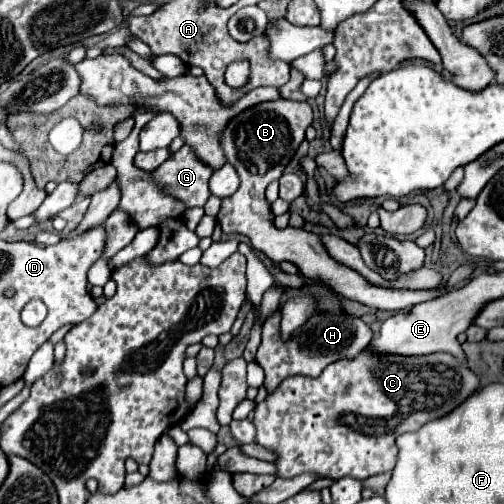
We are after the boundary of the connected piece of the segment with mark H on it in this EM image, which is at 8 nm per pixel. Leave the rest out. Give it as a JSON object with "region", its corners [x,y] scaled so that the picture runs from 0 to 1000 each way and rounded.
{"region":[[[627,619],[611,639],[591,651],[579,671],[563,675],[556,671],[556,631],[536,627],[520,647],[520,679],[508,698],[508,718],[524,734],[524,770],[532,782],[540,782],[556,758],[571,746],[611,746],[631,750],[635,738],[643,738],[647,726],[671,714],[698,714],[714,702],[714,694],[726,694],[726,687],[738,675],[738,655],[730,643],[722,643],[702,623],[663,623],[663,619]]]}

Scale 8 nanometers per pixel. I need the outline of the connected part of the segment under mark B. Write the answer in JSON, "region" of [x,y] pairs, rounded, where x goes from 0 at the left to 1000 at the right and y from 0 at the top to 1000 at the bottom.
{"region":[[[540,198],[520,202],[516,210],[504,210],[500,218],[484,218],[484,226],[468,230],[452,254],[440,266],[440,290],[448,298],[452,321],[468,333],[476,349],[476,373],[440,397],[433,440],[440,448],[440,460],[464,460],[484,464],[496,472],[500,492],[524,500],[544,520],[579,520],[591,528],[595,544],[603,552],[627,552],[635,563],[647,563],[655,575],[663,575],[675,587],[687,587],[694,595],[718,599],[746,615],[802,615],[817,611],[833,599],[861,595],[877,583],[885,583],[885,571],[869,575],[794,575],[794,571],[762,571],[742,567],[726,552],[718,552],[706,536],[667,520],[643,492],[639,476],[627,464],[603,460],[595,452],[563,452],[552,456],[544,448],[544,425],[536,417],[536,405],[528,401],[524,377],[540,357],[552,357],[560,349],[563,329],[583,310],[587,294],[603,278],[607,254],[619,246],[619,210],[607,202],[583,202],[583,198]]]}

